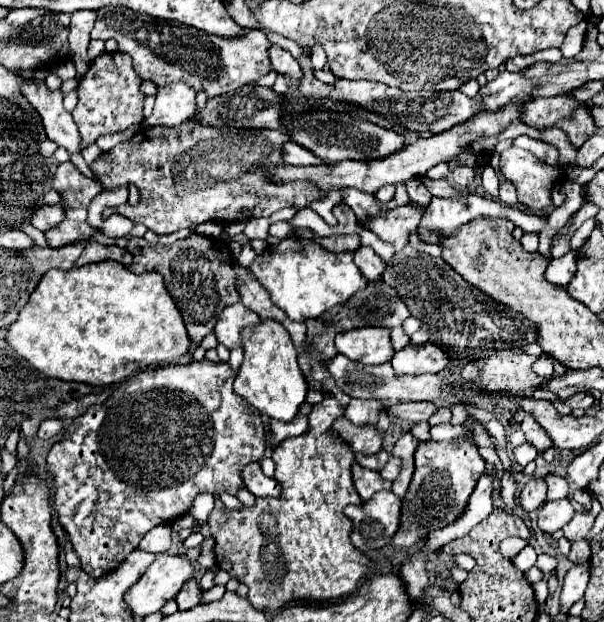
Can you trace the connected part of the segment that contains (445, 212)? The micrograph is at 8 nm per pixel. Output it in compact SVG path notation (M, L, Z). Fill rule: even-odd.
M432 197L430 205L424 209L422 221L418 225L418 237L422 243L436 243L440 245L442 237L448 237L450 233L454 233L460 225L476 219L476 217L498 217L498 219L510 219L516 227L522 227L522 231L542 231L546 227L548 217L546 215L534 215L534 213L526 213L520 211L516 207L506 207L496 199L486 199L486 197L464 197L460 201L452 201L452 199L440 199L440 197Z

